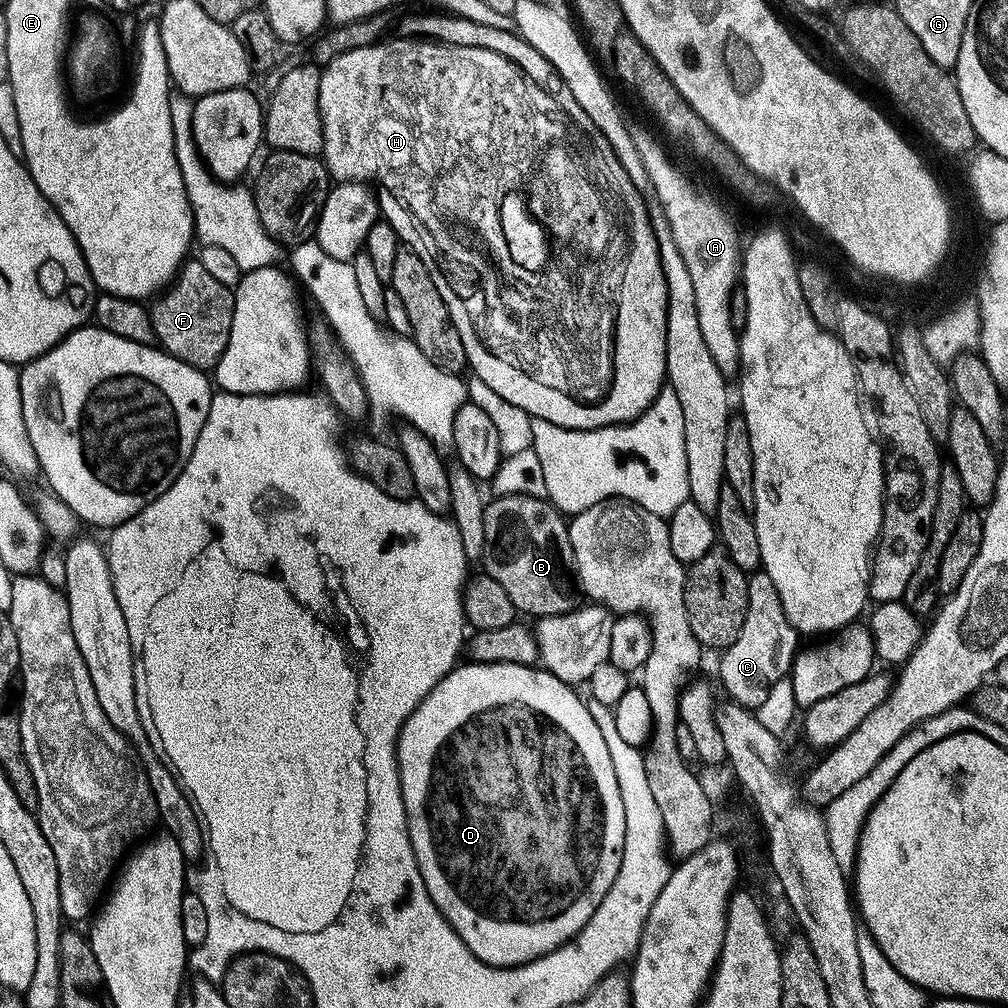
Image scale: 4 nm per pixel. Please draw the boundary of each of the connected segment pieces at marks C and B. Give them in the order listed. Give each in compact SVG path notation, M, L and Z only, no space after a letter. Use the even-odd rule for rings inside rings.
M762 570L751 573L748 576L746 622L742 622L738 638L734 638L731 646L719 653L720 684L728 695L725 697L731 703L740 704L744 708L760 708L762 702L766 702L766 694L770 694L770 686L791 673L792 659L798 651L796 639L798 633L786 618L786 610L778 598L778 590L774 590L774 581L770 574Z
M522 493L509 496L496 496L487 501L484 509L485 520L485 552L482 559L483 571L498 582L498 586L507 588L510 602L514 602L517 613L533 618L543 616L565 615L574 608L572 595L578 592L574 583L574 565L572 562L572 547L568 533L568 520L559 508L547 499L530 497ZM508 536L516 540L508 548Z

